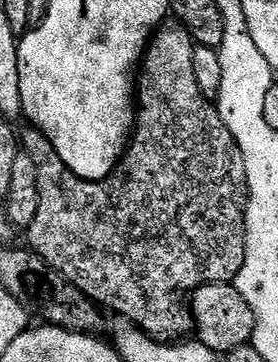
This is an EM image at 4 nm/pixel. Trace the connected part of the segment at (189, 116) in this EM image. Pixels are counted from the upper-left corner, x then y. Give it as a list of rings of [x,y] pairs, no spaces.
[[[169,18],[153,33],[153,39],[149,41],[139,65],[139,79],[135,84],[135,127],[125,155],[117,161],[113,173],[105,180],[79,178],[66,166],[63,158],[59,158],[55,146],[51,146],[51,142],[41,131],[32,126],[26,129],[26,132],[22,131],[19,136],[21,147],[29,155],[31,162],[35,162],[35,175],[39,178],[39,211],[35,213],[35,222],[31,222],[27,229],[28,247],[62,278],[72,282],[94,304],[110,313],[118,312],[122,321],[134,324],[153,339],[177,342],[184,337],[181,336],[184,332],[192,333],[195,328],[193,314],[187,307],[187,296],[181,292],[192,294],[205,284],[228,284],[236,281],[245,261],[245,215],[249,205],[249,187],[243,150],[235,142],[231,130],[227,130],[221,115],[217,113],[216,103],[209,100],[203,94],[203,90],[199,90],[199,81],[195,78],[195,45],[189,31],[181,25],[180,20]]]

